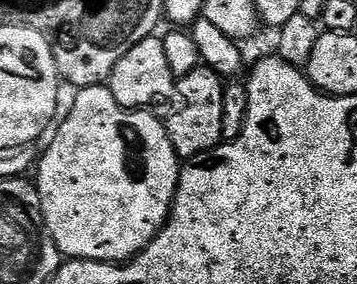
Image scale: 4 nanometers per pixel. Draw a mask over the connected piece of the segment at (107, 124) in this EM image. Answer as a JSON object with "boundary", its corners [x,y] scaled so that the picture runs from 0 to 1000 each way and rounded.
{"boundary":[[[269,296],[252,310],[230,310],[213,327],[204,370],[193,380],[193,398],[157,440],[146,468],[148,496],[129,514],[126,535],[112,539],[109,574],[101,581],[98,644],[104,655],[104,694],[115,704],[115,771],[126,792],[126,813],[154,852],[154,866],[168,880],[174,905],[204,923],[269,923],[277,930],[345,930],[356,915],[373,912],[415,866],[426,845],[451,820],[451,803],[473,775],[473,743],[485,736],[485,701],[496,680],[496,644],[507,623],[510,567],[496,535],[479,514],[471,447],[451,437],[429,412],[431,398],[417,387],[364,387],[339,380],[333,359],[322,359],[322,331],[294,296]]]}

